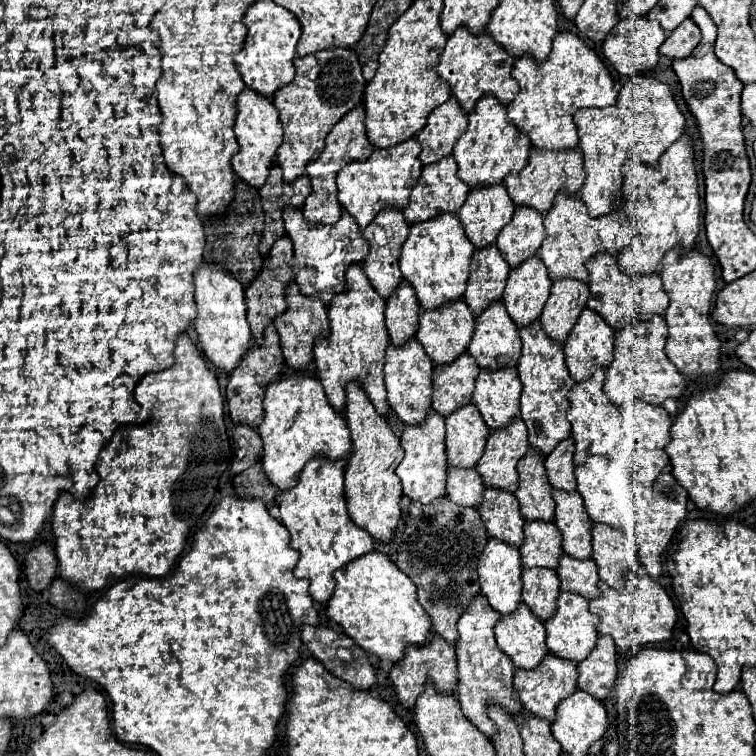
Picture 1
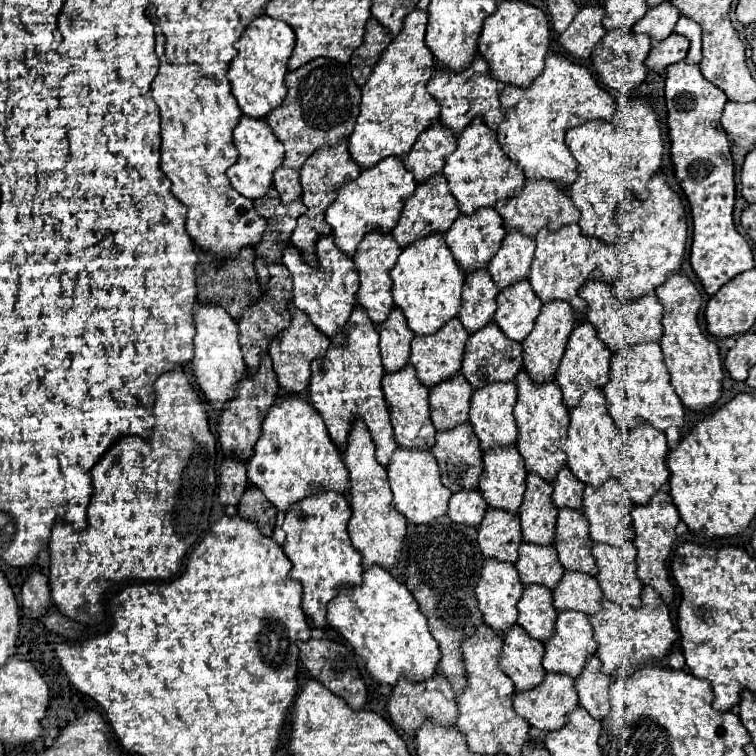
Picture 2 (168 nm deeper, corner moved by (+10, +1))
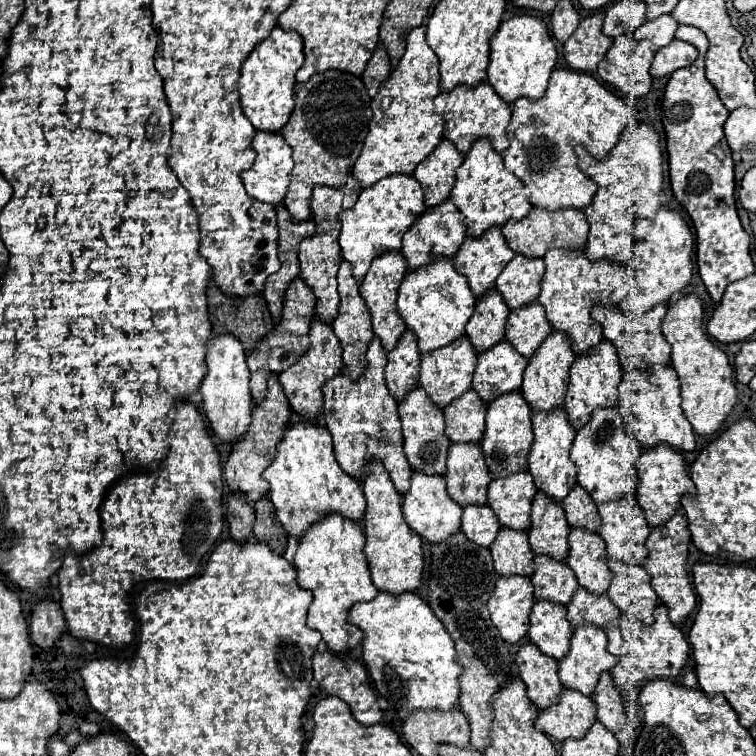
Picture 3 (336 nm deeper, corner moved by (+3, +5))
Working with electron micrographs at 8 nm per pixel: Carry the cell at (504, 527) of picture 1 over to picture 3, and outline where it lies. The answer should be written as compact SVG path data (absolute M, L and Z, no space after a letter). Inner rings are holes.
M501 527L493 545L489 547L499 575L531 575L533 573L533 551L529 545L527 531L515 531Z

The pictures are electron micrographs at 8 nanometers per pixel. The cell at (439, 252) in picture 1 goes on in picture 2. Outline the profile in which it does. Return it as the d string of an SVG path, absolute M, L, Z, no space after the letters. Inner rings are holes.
M434 233L406 247L400 253L394 269L390 271L390 279L394 283L392 285L394 305L402 309L408 327L414 331L414 335L436 333L452 317L458 317L462 303L460 295L464 285L464 273L460 271L452 253L448 251L444 235Z

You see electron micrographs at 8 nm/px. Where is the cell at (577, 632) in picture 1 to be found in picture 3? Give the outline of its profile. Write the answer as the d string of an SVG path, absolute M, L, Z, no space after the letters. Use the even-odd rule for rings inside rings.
M579 625L573 629L573 637L571 637L571 645L569 645L569 651L563 659L559 659L559 679L563 683L563 687L569 687L569 689L577 689L585 695L591 695L595 685L597 685L597 677L601 671L611 671L613 665L617 663L615 655L611 655L607 651L607 635L601 627L595 627L595 625Z

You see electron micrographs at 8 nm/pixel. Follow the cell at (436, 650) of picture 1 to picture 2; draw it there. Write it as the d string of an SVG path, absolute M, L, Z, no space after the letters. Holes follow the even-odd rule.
M436 673L432 679L424 683L412 683L408 679L400 679L398 685L392 689L392 697L388 701L388 713L392 723L400 727L406 735L416 735L416 729L422 727L426 719L442 727L454 727L456 715L458 715L456 695L442 673Z

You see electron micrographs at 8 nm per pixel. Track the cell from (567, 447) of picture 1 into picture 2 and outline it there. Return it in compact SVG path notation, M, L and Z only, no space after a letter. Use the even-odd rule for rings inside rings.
M562 467L556 481L554 481L554 493L552 493L552 503L562 509L582 509L582 493L584 493L584 483L580 483L568 467Z

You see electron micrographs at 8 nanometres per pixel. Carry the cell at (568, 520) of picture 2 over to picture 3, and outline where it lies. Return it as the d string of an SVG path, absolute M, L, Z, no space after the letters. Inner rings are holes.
M571 529L567 565L573 569L579 585L591 593L605 593L613 579L607 567L605 543L595 531Z

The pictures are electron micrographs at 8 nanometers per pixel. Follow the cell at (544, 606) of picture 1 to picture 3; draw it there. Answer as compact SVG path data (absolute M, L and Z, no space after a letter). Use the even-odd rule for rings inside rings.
M535 601L529 617L529 639L549 657L561 659L567 655L571 641L571 623L565 617L565 607L555 601Z

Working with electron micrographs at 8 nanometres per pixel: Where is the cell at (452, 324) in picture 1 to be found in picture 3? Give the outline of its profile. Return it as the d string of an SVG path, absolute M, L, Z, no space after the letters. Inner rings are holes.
M461 335L459 339L455 339L453 343L439 347L431 353L423 353L421 355L421 375L419 375L419 385L423 385L423 389L427 391L427 395L431 397L433 403L437 403L439 407L449 405L453 399L457 399L463 391L471 389L471 377L475 371L475 347L471 345L467 335Z

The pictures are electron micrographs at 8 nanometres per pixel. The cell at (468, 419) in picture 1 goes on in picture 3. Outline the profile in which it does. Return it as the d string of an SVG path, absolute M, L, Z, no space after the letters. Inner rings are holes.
M451 443L445 479L451 499L459 505L483 505L487 501L491 473L479 443Z

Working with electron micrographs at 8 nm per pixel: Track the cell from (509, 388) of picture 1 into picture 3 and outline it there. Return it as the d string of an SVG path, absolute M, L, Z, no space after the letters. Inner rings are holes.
M515 389L509 395L499 395L491 403L487 403L487 419L481 449L491 475L509 475L515 471L523 471L525 469L523 465L527 465L531 443L533 443L531 407L525 401L521 389Z

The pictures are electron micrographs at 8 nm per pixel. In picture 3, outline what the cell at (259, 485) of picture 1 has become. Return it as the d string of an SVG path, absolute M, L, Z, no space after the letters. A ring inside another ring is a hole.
M265 497L265 499L259 499L255 503L255 525L253 525L253 535L259 539L259 541L265 541L271 545L271 549L275 553L281 553L285 551L287 547L287 535L283 531L283 525L277 521L275 517L275 511L273 511L273 503Z

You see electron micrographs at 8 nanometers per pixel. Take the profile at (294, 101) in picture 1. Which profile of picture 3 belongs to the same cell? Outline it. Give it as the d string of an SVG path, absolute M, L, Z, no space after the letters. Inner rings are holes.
M323 71L323 73L315 73L309 81L305 83L297 83L295 85L295 109L287 121L287 125L281 129L281 135L285 137L285 141L289 143L289 147L293 149L293 161L295 161L295 169L293 169L293 179L289 183L289 191L285 195L285 207L291 213L291 217L295 221L303 221L307 217L311 217L311 207L307 205L311 199L311 189L315 183L325 183L331 187L339 187L343 185L345 173L355 165L355 159L361 153L363 147L363 139L367 135L367 125L371 121L371 107L369 107L369 93L361 81L361 77L347 73L347 71Z

